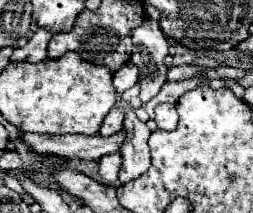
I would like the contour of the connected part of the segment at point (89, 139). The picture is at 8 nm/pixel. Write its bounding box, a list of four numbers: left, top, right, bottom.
[18,133,124,161]

